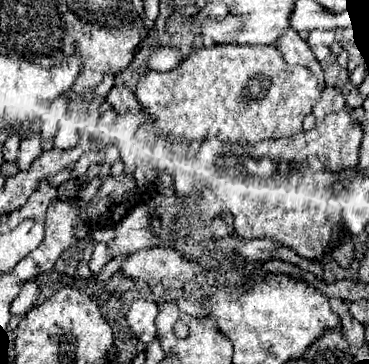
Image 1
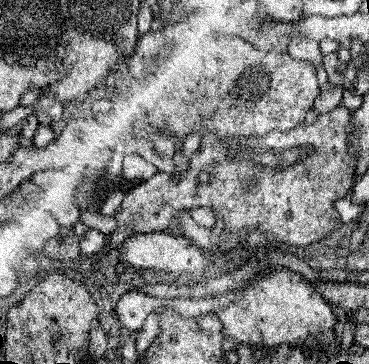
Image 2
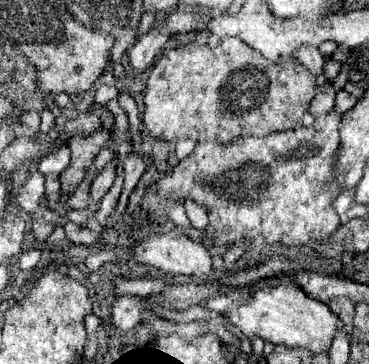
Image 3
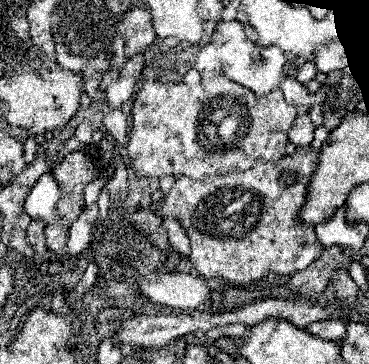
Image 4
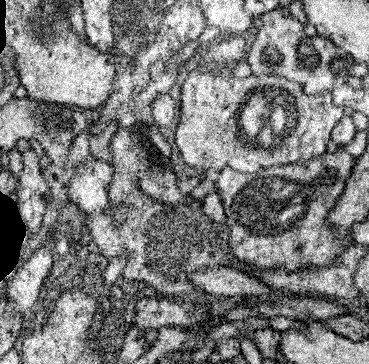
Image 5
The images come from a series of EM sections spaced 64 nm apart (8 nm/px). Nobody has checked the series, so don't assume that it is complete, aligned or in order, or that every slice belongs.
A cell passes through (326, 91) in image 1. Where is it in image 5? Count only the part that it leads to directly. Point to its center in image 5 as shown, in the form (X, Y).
(346, 132)

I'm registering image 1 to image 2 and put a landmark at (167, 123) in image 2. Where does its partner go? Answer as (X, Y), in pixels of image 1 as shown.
(166, 133)

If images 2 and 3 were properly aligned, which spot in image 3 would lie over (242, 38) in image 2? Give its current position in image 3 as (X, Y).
(240, 39)

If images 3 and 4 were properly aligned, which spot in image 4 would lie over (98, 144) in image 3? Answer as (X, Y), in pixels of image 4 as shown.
(81, 181)

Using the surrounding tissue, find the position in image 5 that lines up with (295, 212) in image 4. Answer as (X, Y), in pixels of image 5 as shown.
(334, 211)

